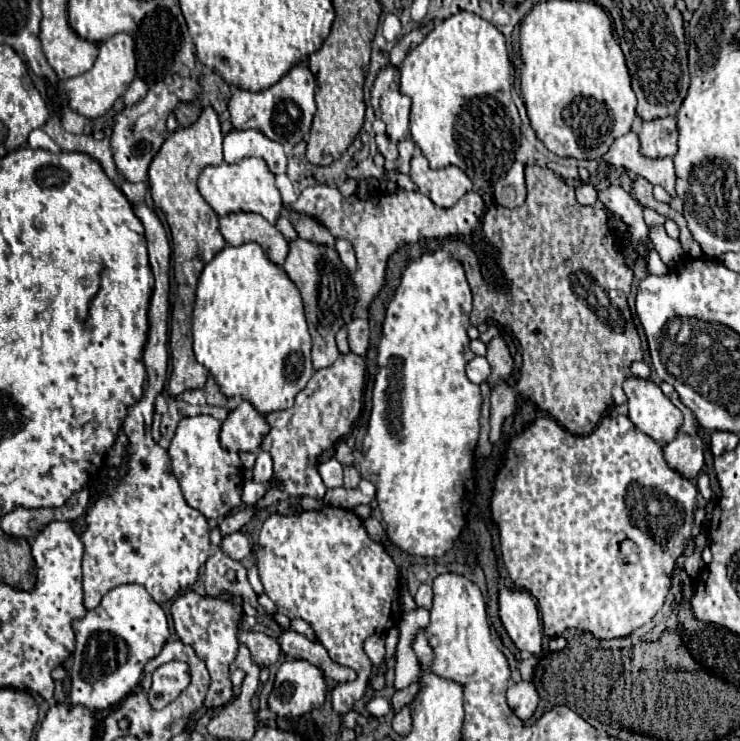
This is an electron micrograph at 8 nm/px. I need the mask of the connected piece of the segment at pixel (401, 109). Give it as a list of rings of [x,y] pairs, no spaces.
[[[385,66],[371,90],[371,104],[375,116],[387,124],[387,136],[391,142],[403,142],[409,138],[409,108],[411,98],[399,92],[399,70]]]

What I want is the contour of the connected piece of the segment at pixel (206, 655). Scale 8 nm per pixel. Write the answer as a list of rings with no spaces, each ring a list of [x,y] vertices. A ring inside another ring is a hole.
[[[187,590],[171,604],[171,618],[175,632],[183,644],[189,644],[195,654],[207,664],[209,676],[211,676],[211,688],[205,698],[207,708],[219,708],[225,706],[233,698],[233,686],[229,680],[229,664],[237,656],[239,648],[239,620],[241,620],[241,606],[221,600],[217,596],[201,596],[193,590]]]

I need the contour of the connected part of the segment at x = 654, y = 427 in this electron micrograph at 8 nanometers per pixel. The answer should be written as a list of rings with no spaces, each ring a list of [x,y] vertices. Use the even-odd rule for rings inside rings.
[[[631,376],[625,380],[623,390],[629,398],[629,418],[641,432],[659,444],[671,442],[677,436],[683,412],[671,404],[655,382]]]

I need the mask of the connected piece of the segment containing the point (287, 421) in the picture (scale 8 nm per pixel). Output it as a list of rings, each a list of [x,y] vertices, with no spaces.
[[[353,352],[339,354],[333,366],[321,368],[311,376],[307,386],[295,396],[295,404],[291,408],[271,412],[265,416],[271,430],[263,438],[261,448],[269,452],[273,458],[271,488],[253,508],[239,508],[237,512],[225,516],[219,522],[223,536],[241,530],[259,510],[275,506],[293,496],[311,496],[311,498],[325,496],[327,488],[321,482],[321,476],[317,474],[317,456],[331,444],[341,440],[349,432],[353,420],[359,416],[363,402],[363,382],[365,382],[365,360]]]

